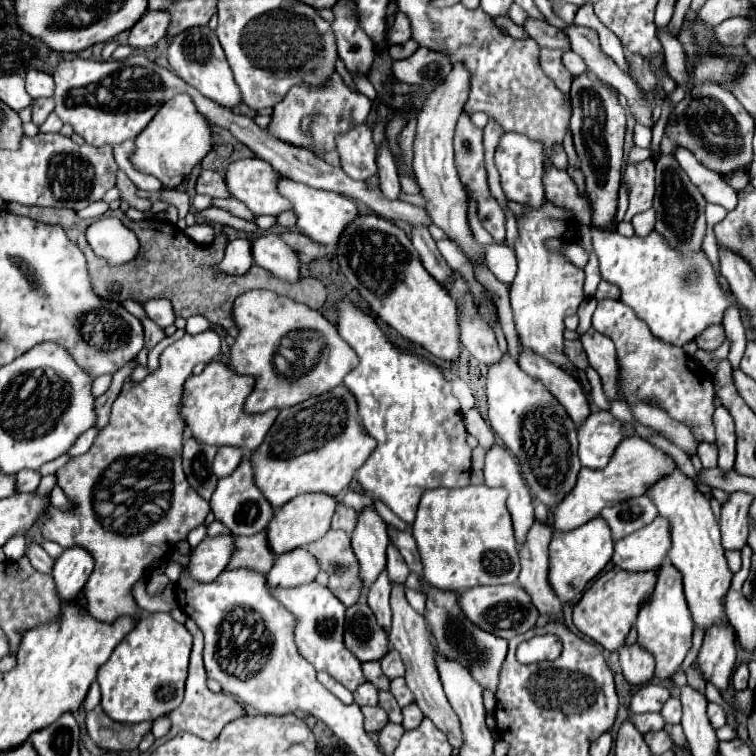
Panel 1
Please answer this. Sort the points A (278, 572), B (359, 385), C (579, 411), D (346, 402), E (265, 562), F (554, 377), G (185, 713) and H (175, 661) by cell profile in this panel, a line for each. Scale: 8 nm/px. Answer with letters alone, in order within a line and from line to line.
A
B
C F
D
E
G
H

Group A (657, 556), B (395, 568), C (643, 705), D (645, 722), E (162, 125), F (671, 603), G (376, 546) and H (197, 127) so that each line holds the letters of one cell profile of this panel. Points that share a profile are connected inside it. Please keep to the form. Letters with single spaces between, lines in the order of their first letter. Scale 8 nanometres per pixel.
A
B
C
D
E H
F
G

